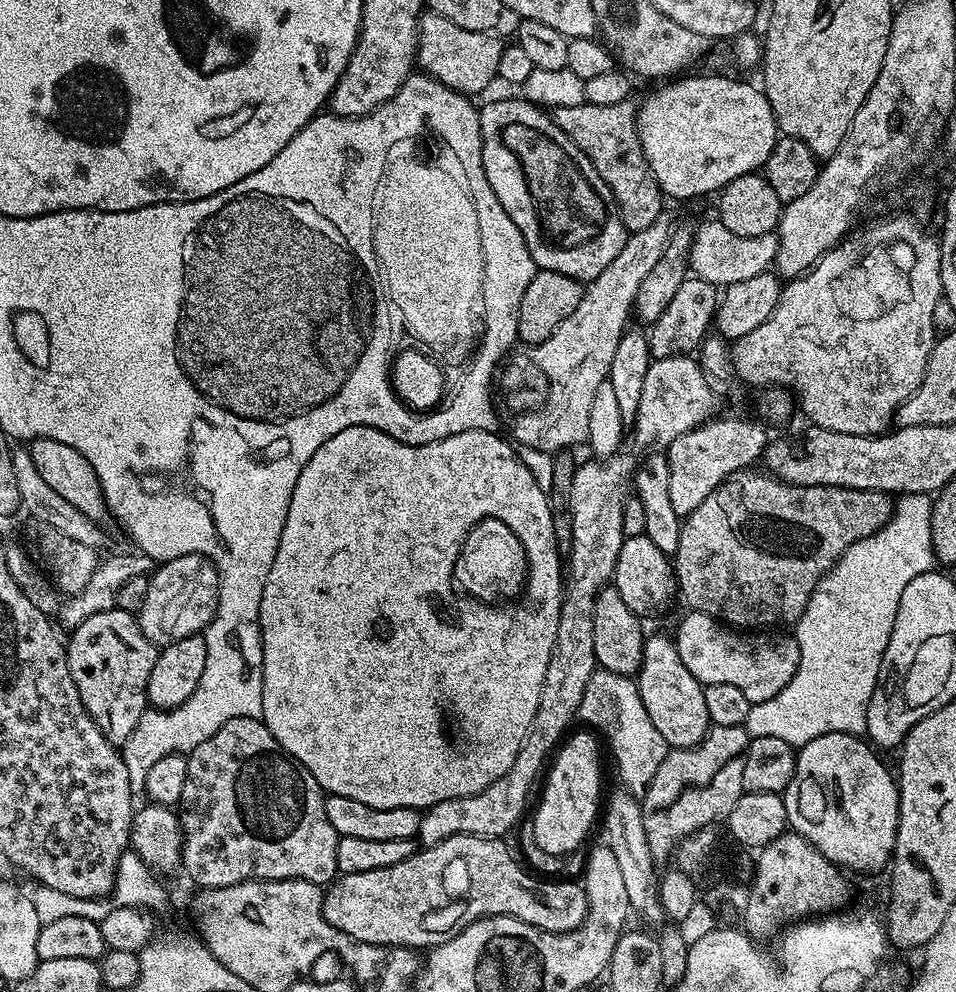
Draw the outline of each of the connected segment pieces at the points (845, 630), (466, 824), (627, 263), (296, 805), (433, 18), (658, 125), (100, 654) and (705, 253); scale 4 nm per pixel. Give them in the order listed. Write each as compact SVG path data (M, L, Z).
M906 494L895 501L892 516L874 534L854 542L838 558L838 562L822 577L802 618L794 625L794 635L800 647L800 661L794 678L774 698L754 704L743 728L749 737L782 738L782 742L799 746L822 734L845 732L863 737L866 733L866 710L870 694L876 689L878 670L890 630L894 630L894 614L902 602L902 590L918 574L933 571L934 557L930 538L930 518L933 497L929 494Z
M621 450L607 457L601 463L604 464L601 468L596 464L584 464L573 474L572 485L568 488L572 549L566 552L567 563L569 560L573 565L566 570L564 601L558 614L558 638L554 638L554 650L550 654L550 666L546 666L546 678L534 722L518 750L518 758L514 758L514 766L510 766L510 770L506 770L498 782L486 786L486 790L476 796L438 802L421 815L418 840L423 847L429 848L451 836L504 838L512 827L513 831L521 823L520 815L528 804L528 795L536 779L537 784L541 779L546 761L573 727L572 719L577 719L586 686L598 668L594 654L594 602L597 594L615 574L618 552L625 540L622 510L630 495L637 463L637 457L632 457L627 450Z
M662 214L646 230L631 233L622 251L614 257L614 262L598 274L598 278L587 281L582 302L558 330L546 342L526 344L513 347L503 361L494 380L494 400L498 405L498 416L506 427L512 431L511 439L517 445L525 444L534 450L559 454L563 448L572 448L575 444L583 445L590 430L590 406L594 406L594 394L598 386L606 383L610 362L614 362L614 350L629 327L630 317L636 305L638 286L646 279L646 274L658 266L662 257L669 255L670 245L674 240L673 225L668 225L667 215Z
M230 718L218 734L206 738L187 757L186 786L178 805L184 832L180 859L197 889L225 888L247 880L305 880L327 886L336 879L340 835L326 818L326 793L305 768L278 751L263 719Z
M431 10L425 11L420 18L420 37L416 43L416 64L423 75L432 77L450 90L473 94L488 88L498 77L498 62L506 46L501 37L490 32L462 30L454 26L450 18Z
M687 76L665 83L668 84L665 88L658 89L644 105L639 105L636 117L646 162L665 197L672 199L673 196L676 200L719 193L721 188L734 182L734 178L763 169L778 139L775 112L757 85L755 88L744 80L731 80L728 76Z
M111 608L102 614L94 614L94 618L86 618L82 626L71 629L67 637L68 665L70 678L74 678L74 686L78 686L78 694L84 703L84 709L94 718L98 730L106 734L112 744L122 746L130 734L134 734L134 726L138 726L138 718L148 711L148 683L150 670L154 670L154 662L158 655L157 645L146 638L140 629L140 621L135 615L121 608Z
M712 218L709 224L695 229L692 238L692 249L688 255L691 271L706 282L717 286L727 286L734 282L746 282L758 274L769 271L776 261L778 242L775 232L767 232L754 238L742 238L730 234L719 219Z

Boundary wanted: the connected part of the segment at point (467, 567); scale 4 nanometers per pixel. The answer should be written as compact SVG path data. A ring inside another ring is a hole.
M479 520L468 531L468 537L460 548L454 573L455 583L461 584L475 601L500 606L515 601L525 591L527 579L528 559L518 534L497 520Z

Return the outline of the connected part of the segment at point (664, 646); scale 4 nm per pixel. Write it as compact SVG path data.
M649 635L642 650L642 666L635 677L636 688L642 698L642 706L646 706L646 714L650 714L650 722L654 722L658 734L666 738L669 749L689 748L704 741L710 727L706 714L706 698L704 685L686 670L682 658L678 658L675 639L668 636Z

